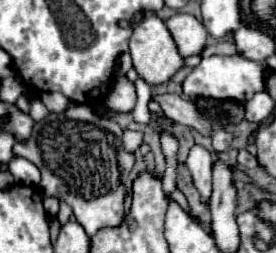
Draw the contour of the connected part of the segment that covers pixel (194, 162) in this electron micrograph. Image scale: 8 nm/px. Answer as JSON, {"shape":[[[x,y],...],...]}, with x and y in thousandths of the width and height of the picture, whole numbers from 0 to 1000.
{"shape":[[[707,569],[685,601],[678,664],[699,696],[707,743],[714,743],[721,783],[728,783],[736,806],[757,806],[757,783],[764,783],[764,656],[772,656],[772,640],[764,640],[757,593]]]}

